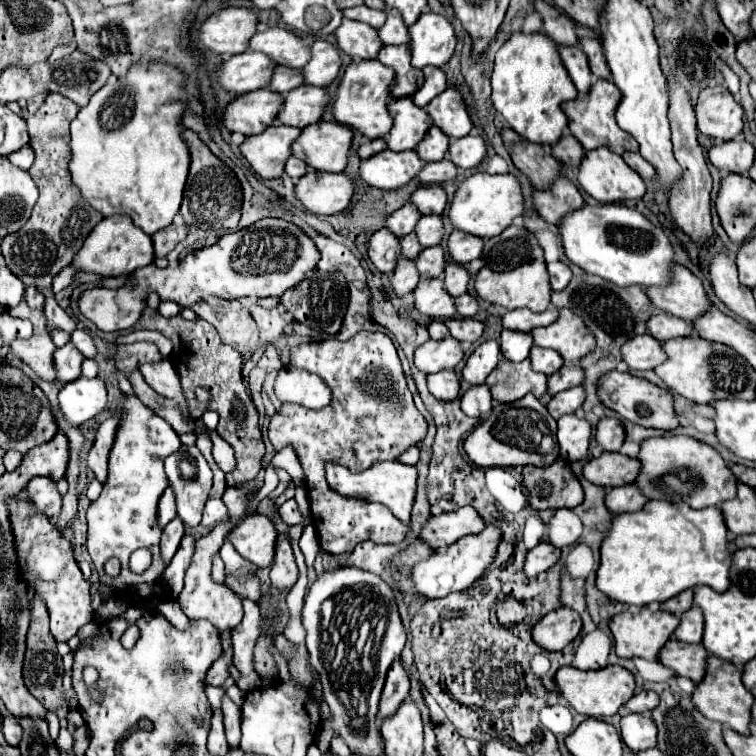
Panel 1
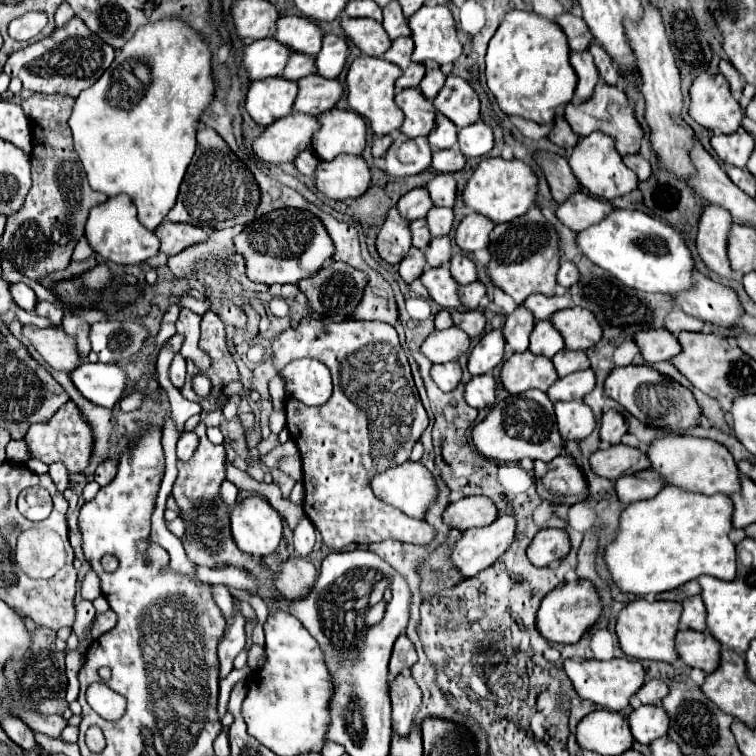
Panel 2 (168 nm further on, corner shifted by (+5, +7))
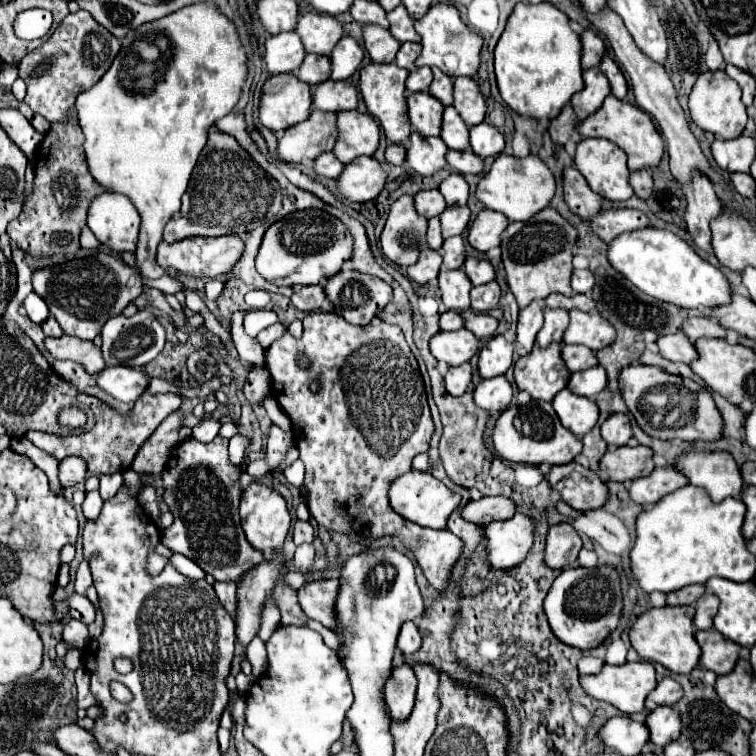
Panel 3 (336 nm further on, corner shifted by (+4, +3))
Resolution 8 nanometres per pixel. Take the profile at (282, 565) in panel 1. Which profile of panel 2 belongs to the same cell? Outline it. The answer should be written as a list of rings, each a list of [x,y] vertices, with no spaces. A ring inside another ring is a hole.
[[[291,557],[282,561],[276,573],[276,587],[284,597],[296,601],[298,597],[306,597],[318,579],[316,567],[302,557]]]

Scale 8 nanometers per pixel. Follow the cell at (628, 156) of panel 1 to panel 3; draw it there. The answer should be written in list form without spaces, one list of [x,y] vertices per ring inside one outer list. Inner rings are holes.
[[[639,169],[639,171],[633,171],[631,173],[631,187],[635,191],[637,197],[641,199],[647,199],[651,195],[651,189],[653,189],[653,179],[651,179],[651,173],[647,169]]]

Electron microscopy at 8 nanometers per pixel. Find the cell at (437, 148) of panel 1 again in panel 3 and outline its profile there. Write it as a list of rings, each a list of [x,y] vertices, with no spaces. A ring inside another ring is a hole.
[[[445,107],[443,125],[441,125],[441,139],[447,143],[449,149],[465,151],[469,147],[469,127],[457,115],[453,107]]]

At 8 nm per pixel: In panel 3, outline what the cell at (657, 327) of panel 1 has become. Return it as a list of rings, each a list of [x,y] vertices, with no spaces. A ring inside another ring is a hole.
[[[689,317],[683,323],[683,329],[681,331],[691,341],[695,341],[699,337],[725,337],[725,333],[727,333],[727,329],[723,329],[719,323],[715,323],[709,317]]]

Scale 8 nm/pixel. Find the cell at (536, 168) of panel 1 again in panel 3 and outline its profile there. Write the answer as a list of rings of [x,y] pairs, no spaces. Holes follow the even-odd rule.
[[[575,167],[563,169],[563,193],[569,209],[581,219],[593,217],[603,205],[603,197],[591,191],[585,177]]]

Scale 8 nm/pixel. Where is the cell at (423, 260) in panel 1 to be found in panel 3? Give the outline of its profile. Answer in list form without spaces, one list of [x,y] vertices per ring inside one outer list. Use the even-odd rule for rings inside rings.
[[[449,237],[443,241],[441,247],[441,255],[443,255],[443,265],[441,271],[449,271],[449,269],[459,269],[465,261],[465,241],[463,237]]]

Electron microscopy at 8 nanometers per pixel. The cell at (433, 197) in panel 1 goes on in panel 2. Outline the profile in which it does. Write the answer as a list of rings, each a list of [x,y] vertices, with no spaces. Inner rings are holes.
[[[450,173],[436,175],[426,185],[426,189],[430,191],[430,197],[432,197],[434,205],[438,205],[438,207],[454,207],[458,189],[456,189],[456,179]]]

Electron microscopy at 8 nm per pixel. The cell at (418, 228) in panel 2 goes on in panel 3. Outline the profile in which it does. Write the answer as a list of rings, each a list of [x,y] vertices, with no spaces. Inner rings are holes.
[[[433,217],[433,219],[429,219],[427,245],[429,245],[433,251],[439,251],[439,249],[441,249],[441,243],[443,243],[443,237],[441,237],[441,225],[439,225],[439,219]]]

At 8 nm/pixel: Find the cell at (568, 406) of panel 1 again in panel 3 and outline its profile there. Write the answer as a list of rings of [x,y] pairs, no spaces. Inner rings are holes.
[[[595,365],[587,371],[579,371],[579,373],[573,373],[569,377],[569,383],[567,383],[567,389],[575,395],[581,395],[581,397],[589,397],[589,399],[597,399],[597,395],[605,389],[605,383],[607,383],[607,375],[605,375],[605,369],[601,365]]]

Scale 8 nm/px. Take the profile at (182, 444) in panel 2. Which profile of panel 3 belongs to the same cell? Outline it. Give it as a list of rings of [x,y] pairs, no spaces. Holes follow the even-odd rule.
[[[203,419],[199,421],[195,427],[193,427],[193,439],[195,441],[203,441],[203,443],[209,443],[217,437],[217,431],[219,431],[221,423],[219,419]]]

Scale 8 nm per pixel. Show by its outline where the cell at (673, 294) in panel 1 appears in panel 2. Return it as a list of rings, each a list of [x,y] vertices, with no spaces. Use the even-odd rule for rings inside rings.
[[[694,273],[694,289],[674,295],[674,301],[684,313],[726,329],[738,327],[744,317],[744,307],[736,291],[702,273]]]

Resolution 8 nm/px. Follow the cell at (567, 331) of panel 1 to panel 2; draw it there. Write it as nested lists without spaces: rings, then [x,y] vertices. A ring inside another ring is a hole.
[[[570,307],[554,313],[550,321],[562,333],[566,349],[588,349],[602,337],[602,327],[596,317],[582,307]]]

